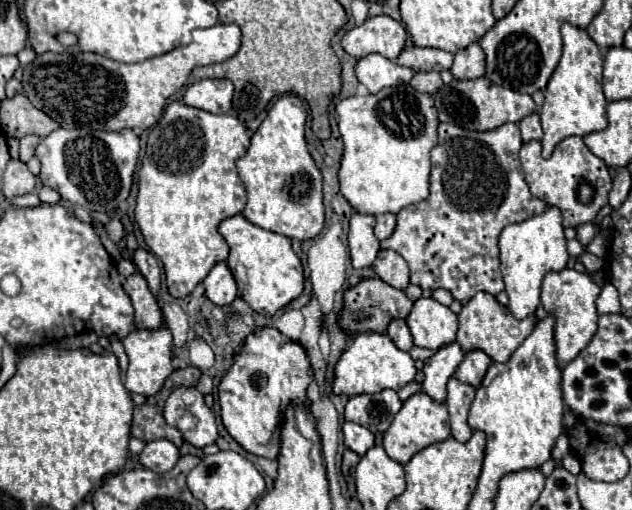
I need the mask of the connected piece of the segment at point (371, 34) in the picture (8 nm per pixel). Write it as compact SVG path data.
M389 16L367 18L361 26L349 30L343 38L343 50L355 58L369 54L381 54L389 60L397 60L405 46L407 32L401 22Z

